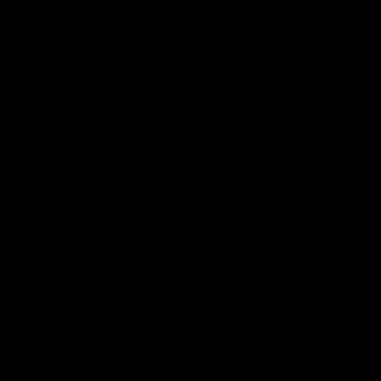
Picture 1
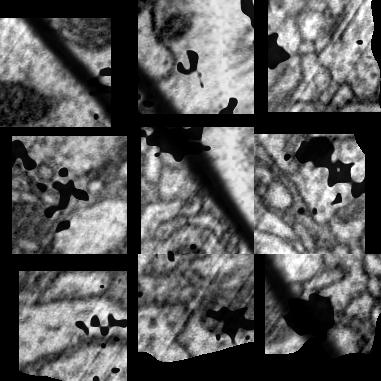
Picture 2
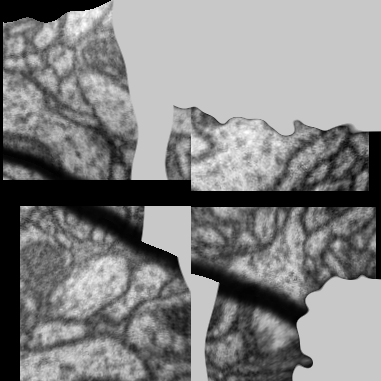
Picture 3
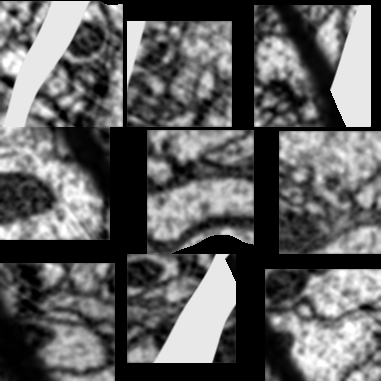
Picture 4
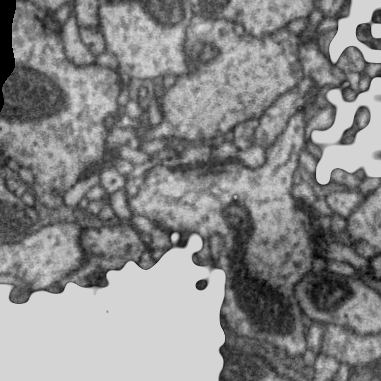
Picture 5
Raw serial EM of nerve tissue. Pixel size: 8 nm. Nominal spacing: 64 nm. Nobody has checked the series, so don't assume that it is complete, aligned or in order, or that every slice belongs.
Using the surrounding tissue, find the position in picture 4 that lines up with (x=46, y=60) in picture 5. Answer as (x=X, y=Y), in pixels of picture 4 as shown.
(x=32, y=164)

